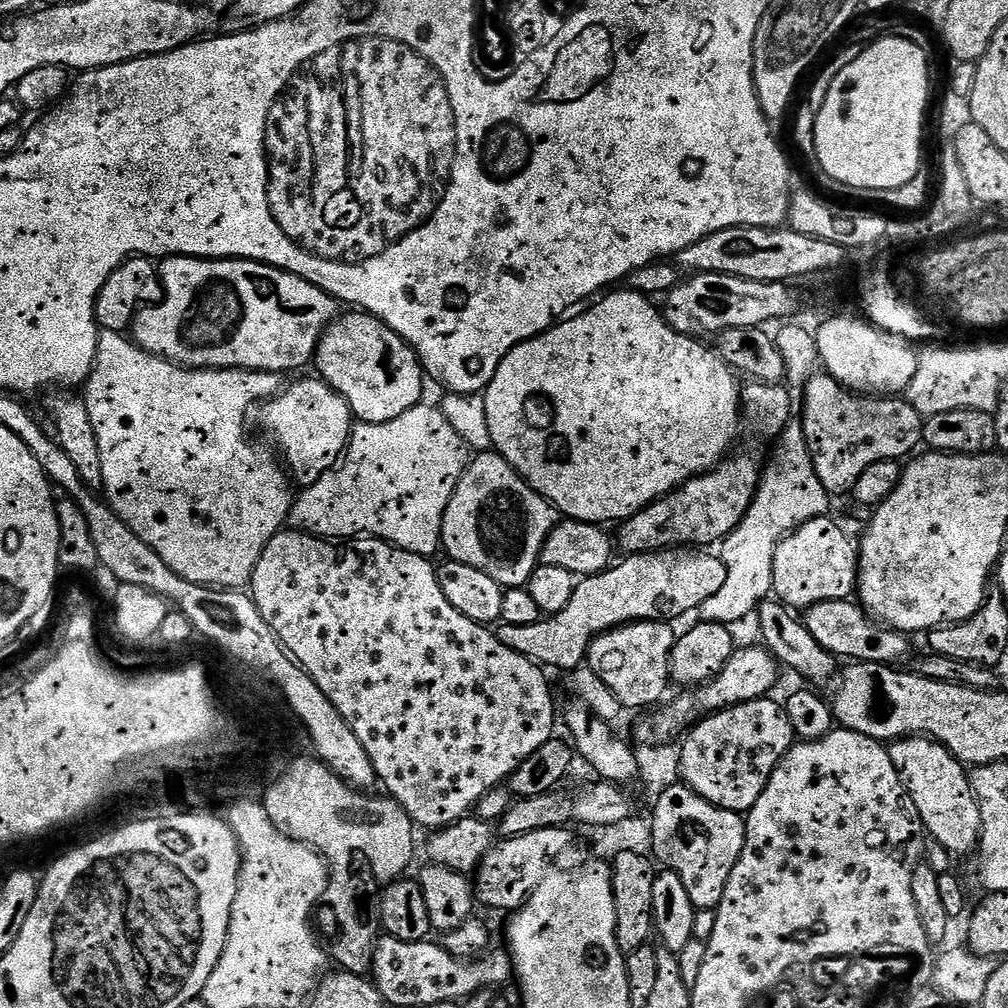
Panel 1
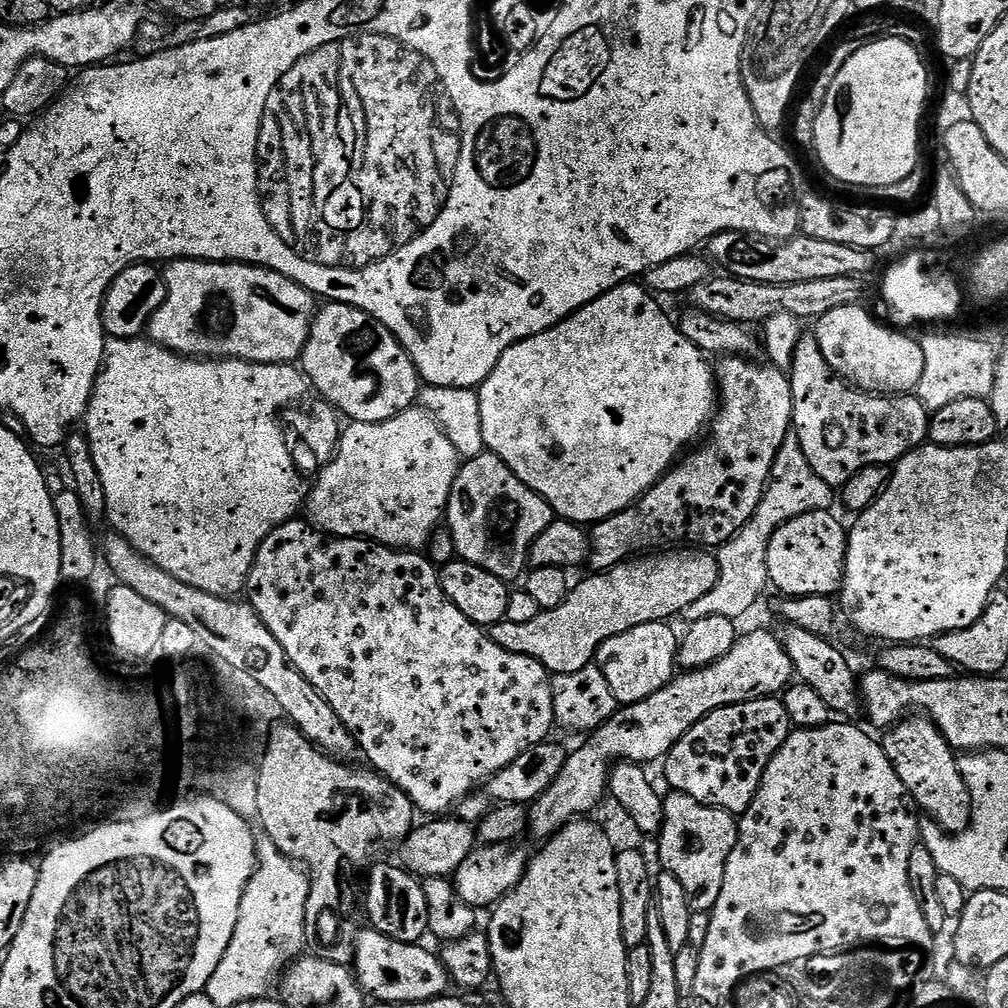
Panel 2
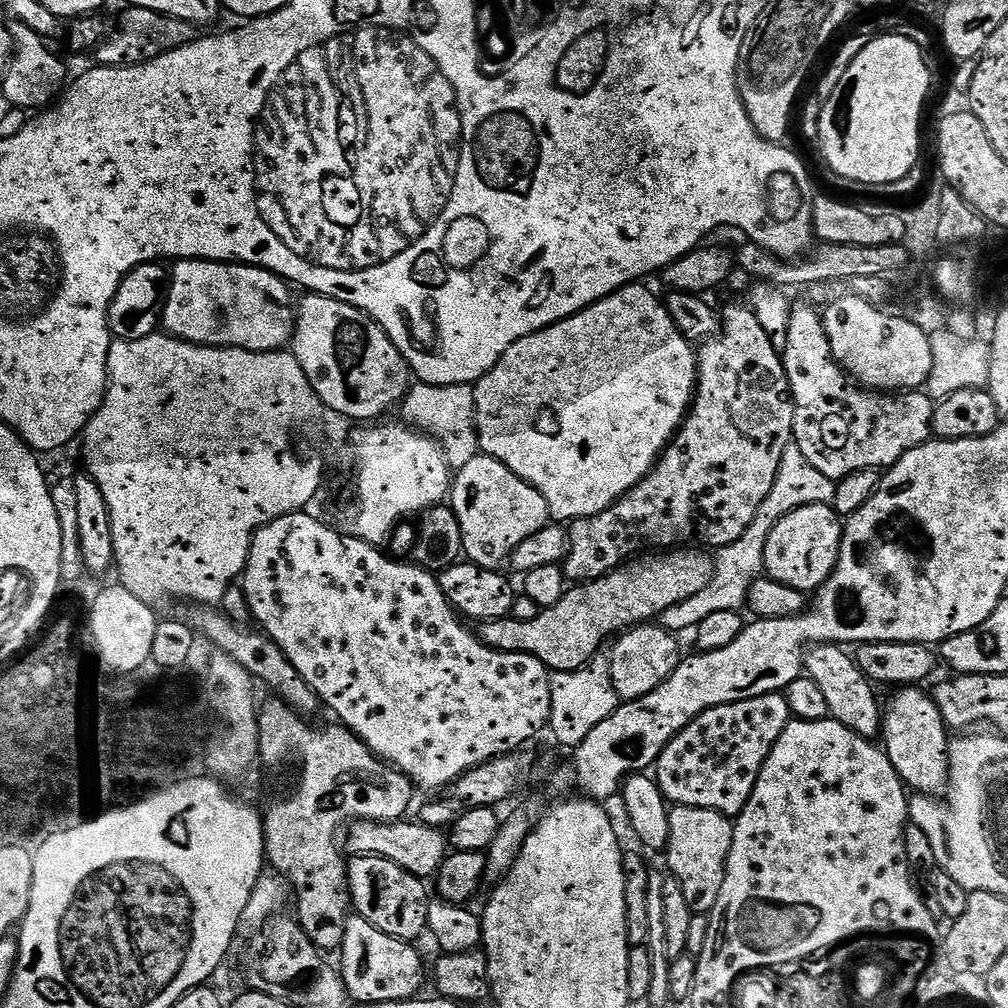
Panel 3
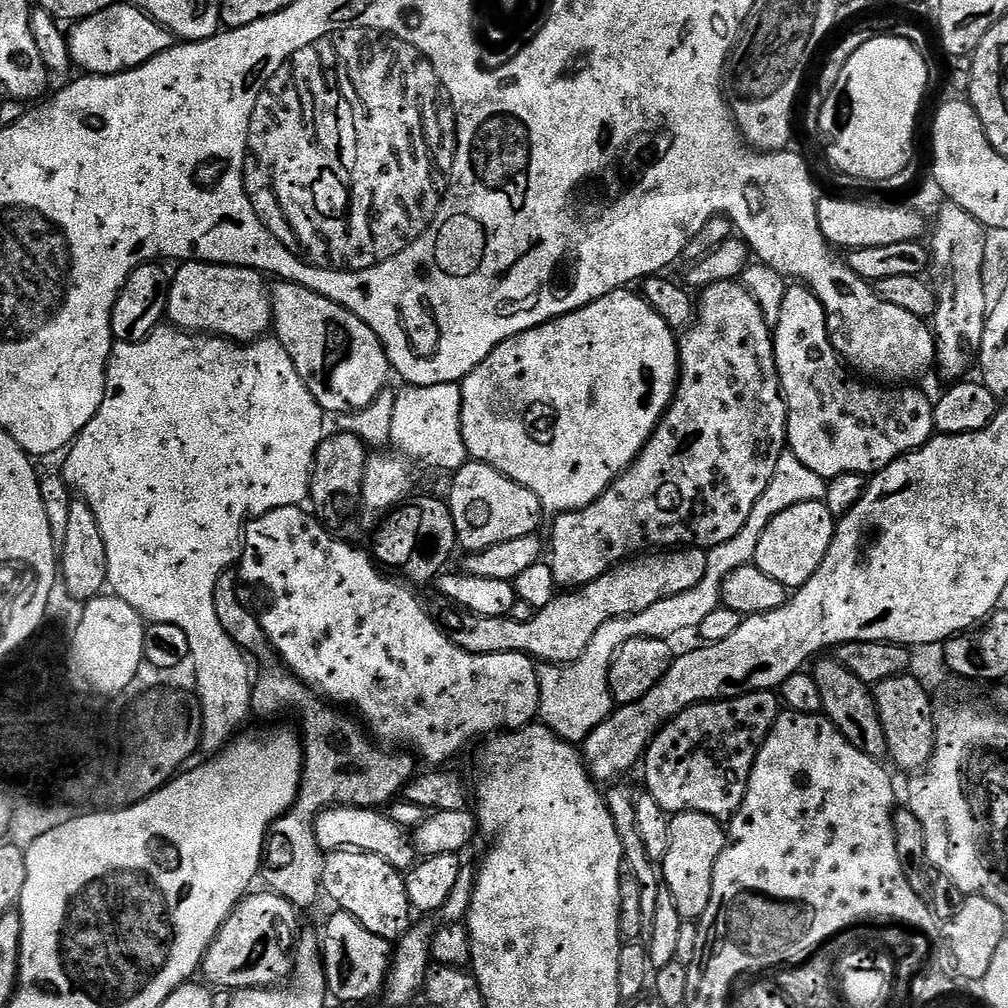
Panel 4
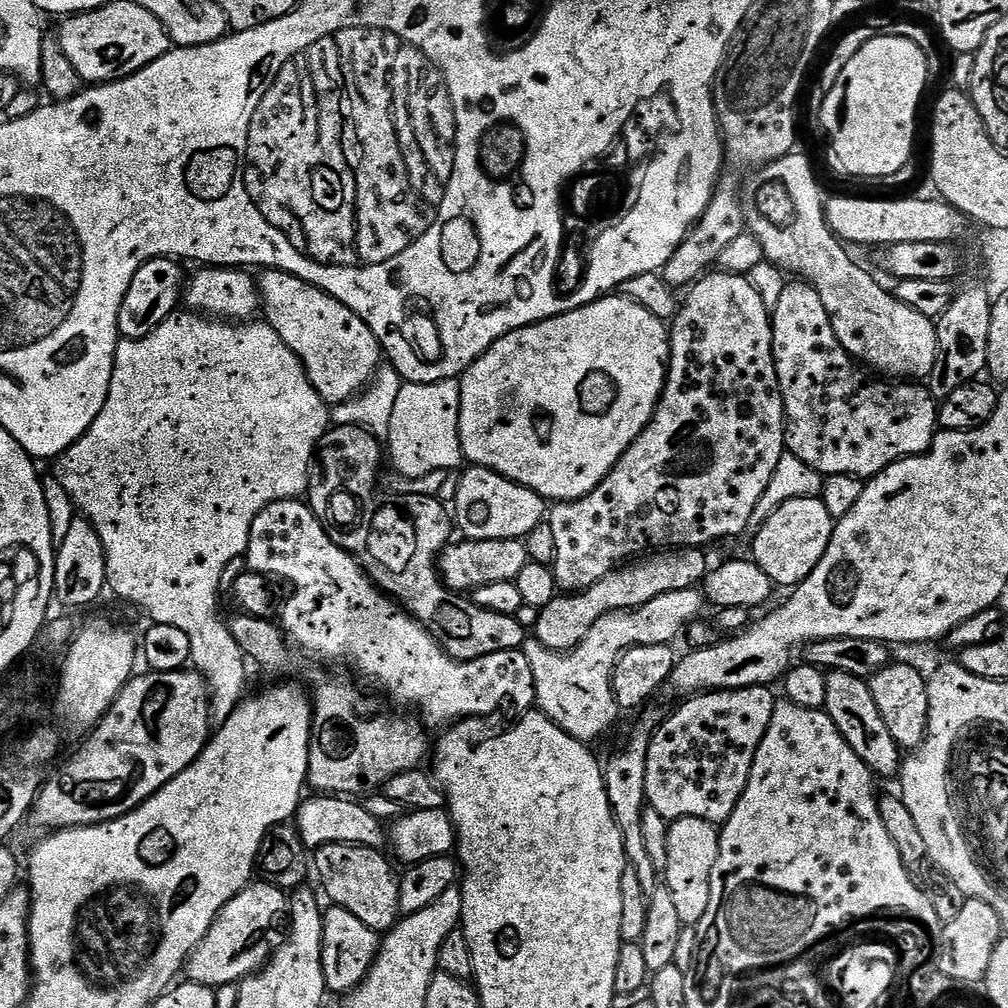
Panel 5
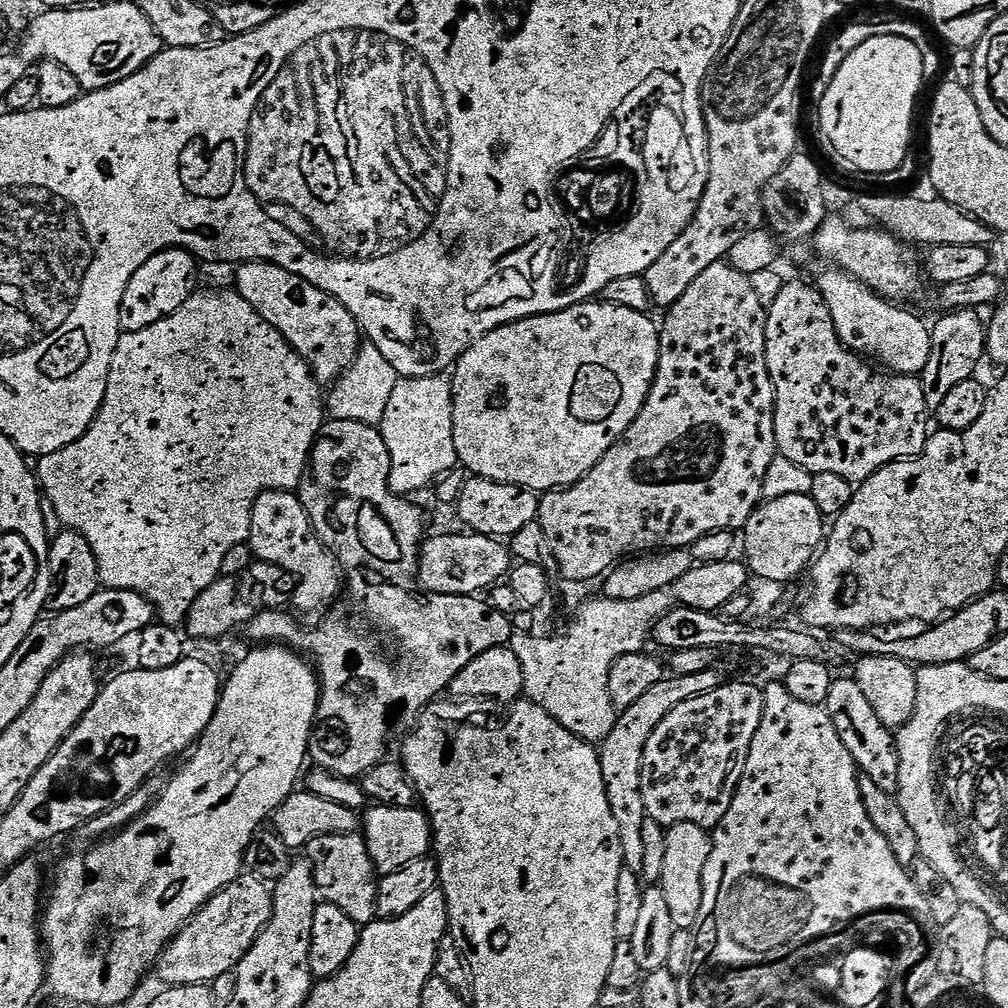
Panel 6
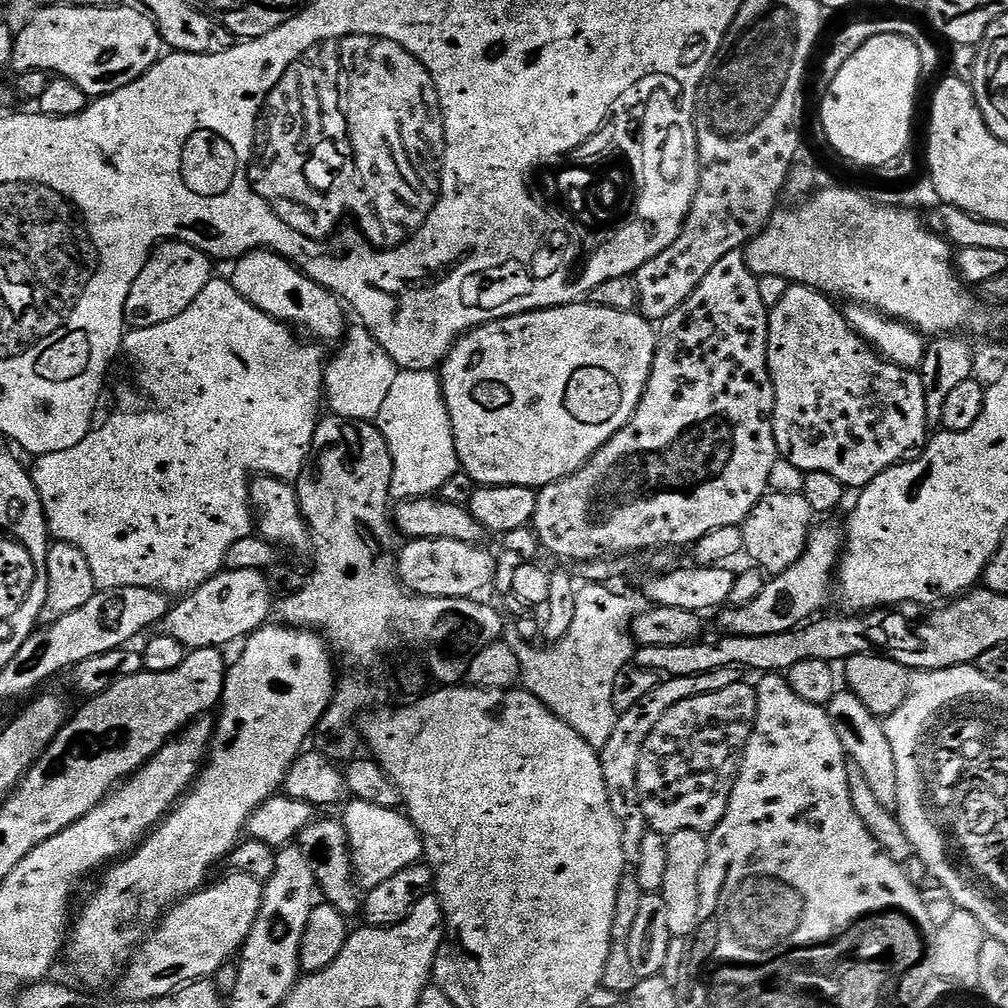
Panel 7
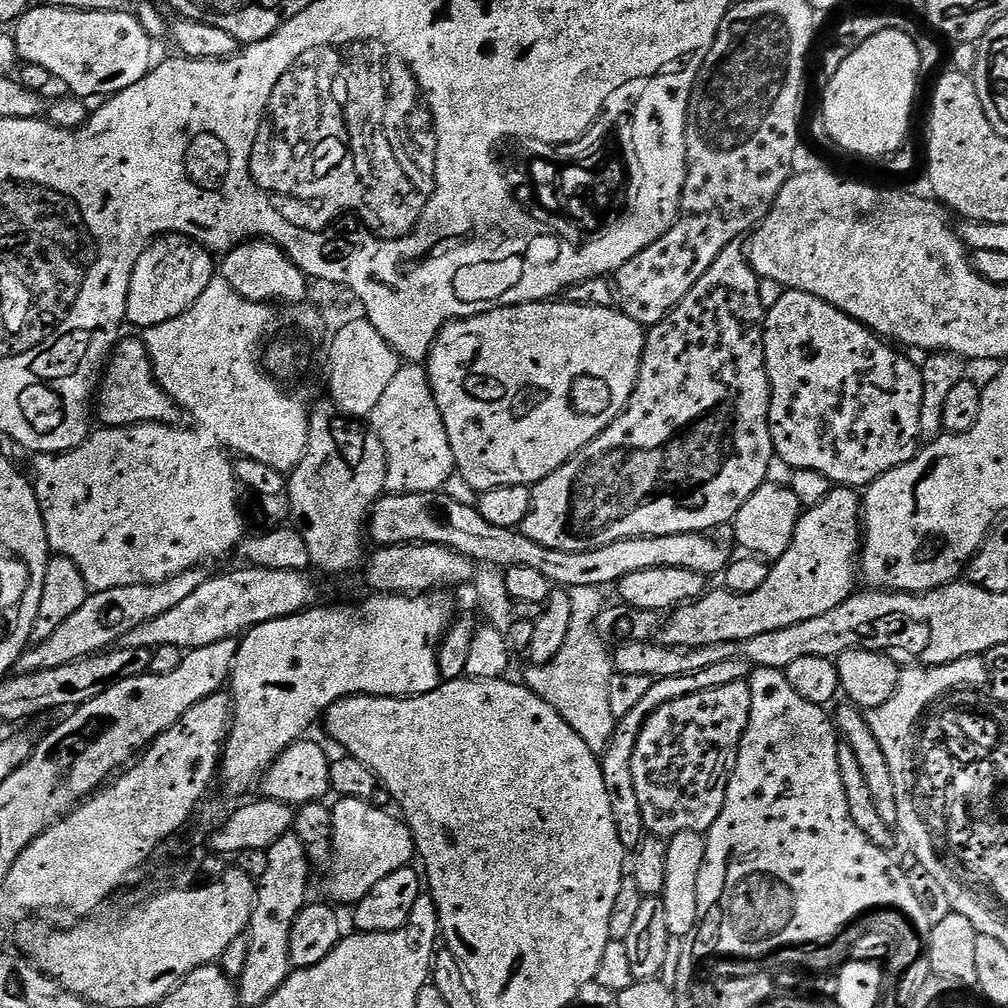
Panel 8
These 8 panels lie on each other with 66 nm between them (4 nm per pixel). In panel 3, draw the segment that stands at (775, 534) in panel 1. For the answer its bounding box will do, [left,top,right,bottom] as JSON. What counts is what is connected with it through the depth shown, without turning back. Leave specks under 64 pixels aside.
[658,443,836,634]

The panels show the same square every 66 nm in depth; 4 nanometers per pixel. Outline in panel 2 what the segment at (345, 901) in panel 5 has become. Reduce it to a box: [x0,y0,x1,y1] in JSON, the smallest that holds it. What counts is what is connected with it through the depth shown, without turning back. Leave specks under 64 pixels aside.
[366,863,429,944]

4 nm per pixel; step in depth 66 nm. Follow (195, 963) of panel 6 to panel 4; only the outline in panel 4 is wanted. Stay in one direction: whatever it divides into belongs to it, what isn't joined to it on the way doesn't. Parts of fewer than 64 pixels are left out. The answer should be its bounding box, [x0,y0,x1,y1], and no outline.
[202,890,298,990]

